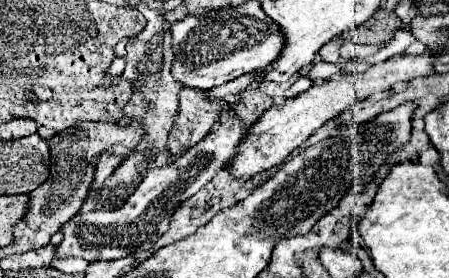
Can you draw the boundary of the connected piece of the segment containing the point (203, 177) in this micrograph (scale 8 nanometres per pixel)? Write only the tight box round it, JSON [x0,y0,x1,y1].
[59,116,243,262]

